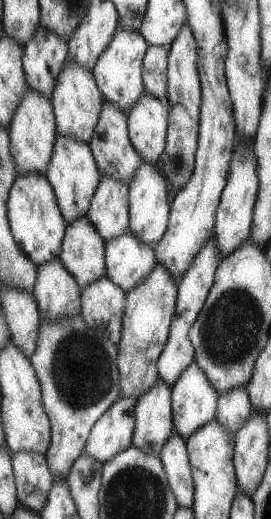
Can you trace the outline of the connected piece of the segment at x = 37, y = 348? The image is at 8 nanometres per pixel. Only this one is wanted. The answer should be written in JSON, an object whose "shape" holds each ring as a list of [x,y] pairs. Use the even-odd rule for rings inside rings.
{"shape":[[[81,313],[64,315],[52,321],[40,316],[29,362],[36,374],[42,407],[50,422],[50,441],[44,457],[52,477],[62,477],[66,481],[90,428],[120,396],[116,357],[117,345],[99,338],[96,331],[84,323]]]}

